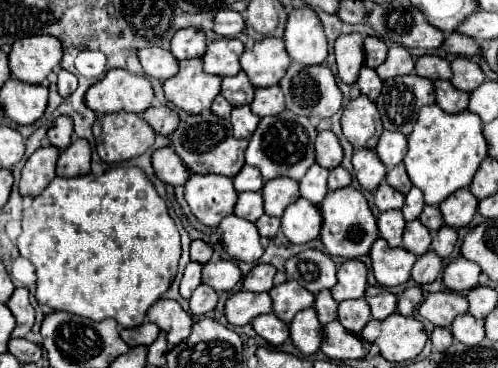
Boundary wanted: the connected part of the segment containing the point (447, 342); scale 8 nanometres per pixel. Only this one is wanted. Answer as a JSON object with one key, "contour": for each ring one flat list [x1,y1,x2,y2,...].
{"contour":[[435,328,431,334,431,342,437,352,445,352,453,344,453,334,449,328]]}

